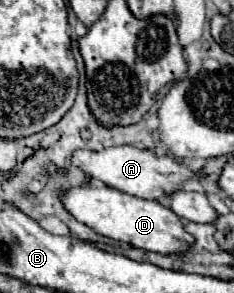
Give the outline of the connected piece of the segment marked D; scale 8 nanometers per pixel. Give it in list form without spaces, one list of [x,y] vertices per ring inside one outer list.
[[[93,182],[63,190],[59,200],[77,222],[87,224],[101,236],[131,244],[135,248],[151,250],[157,254],[179,254],[193,244],[193,236],[185,232],[183,222],[177,218],[177,214],[171,214],[167,206],[155,200],[143,200],[115,188],[95,186]]]

